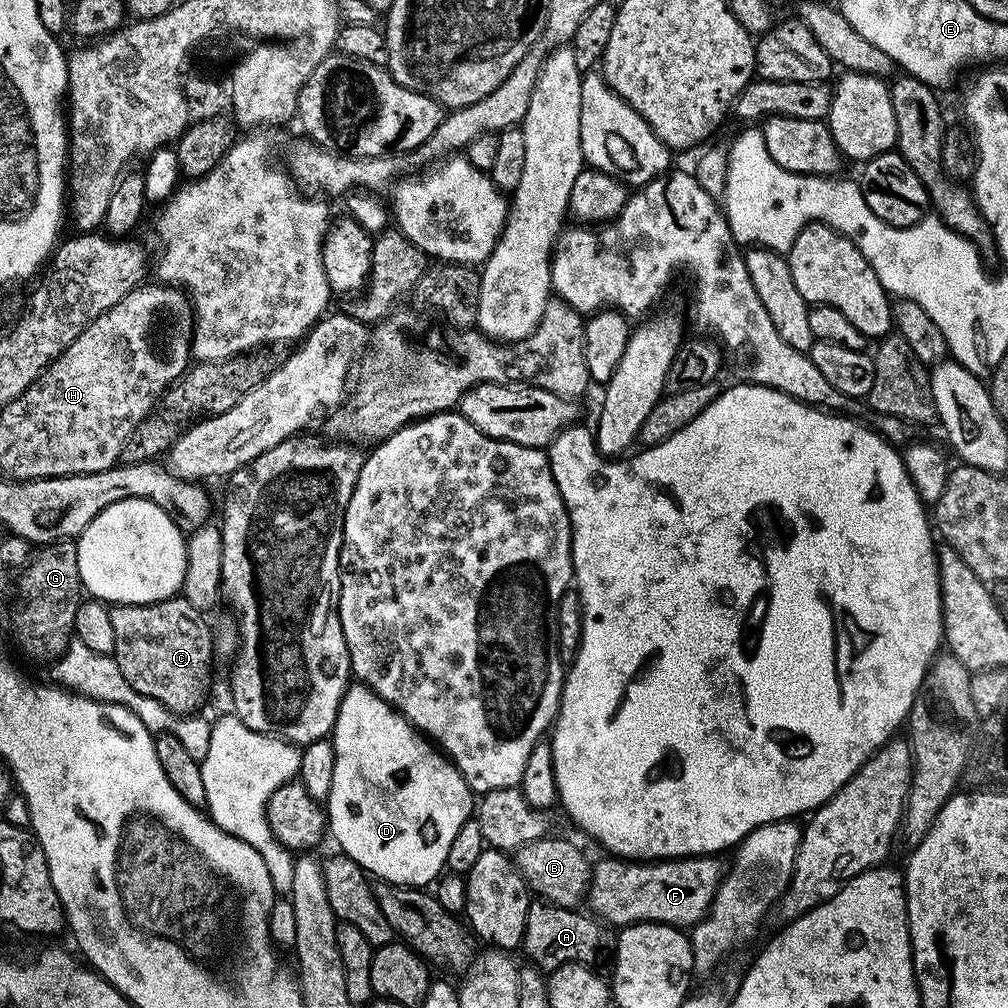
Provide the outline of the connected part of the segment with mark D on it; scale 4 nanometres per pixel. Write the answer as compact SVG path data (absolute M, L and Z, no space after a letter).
M359 682L353 683L346 690L340 703L336 724L330 733L330 739L334 746L336 761L334 762L333 786L326 801L326 828L330 836L336 839L336 844L340 847L337 849L364 869L369 877L377 881L386 884L403 884L405 888L424 888L431 885L445 871L446 854L450 854L450 842L454 842L454 834L458 834L462 822L466 822L474 812L474 793L462 778L460 771L456 769L456 765L423 732L417 732L406 717L400 715L385 700L378 698L378 694L374 694L366 685Z

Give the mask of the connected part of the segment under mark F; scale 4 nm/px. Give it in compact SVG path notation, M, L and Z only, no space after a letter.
M715 855L655 862L607 859L592 864L592 886L586 904L599 919L612 926L645 922L695 926L707 916L720 881L726 875L725 865L720 865Z

